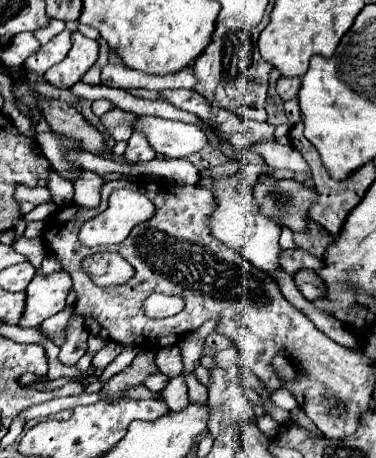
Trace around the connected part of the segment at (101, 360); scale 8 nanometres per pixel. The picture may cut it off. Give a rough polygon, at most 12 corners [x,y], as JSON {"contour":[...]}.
{"contour":[[108,342],[94,354],[92,366],[104,368],[120,354],[120,344]]}

